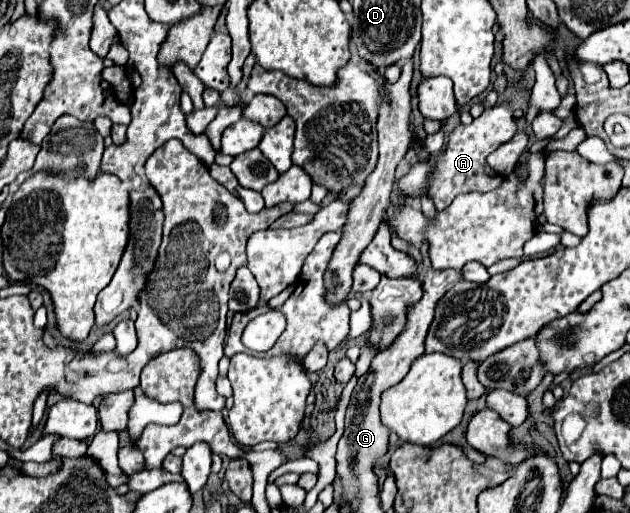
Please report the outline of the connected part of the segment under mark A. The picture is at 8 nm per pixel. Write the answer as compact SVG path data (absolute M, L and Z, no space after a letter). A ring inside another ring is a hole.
M493 106L485 110L479 118L475 118L469 126L459 124L447 140L447 146L441 154L435 156L435 166L429 168L427 162L417 162L411 166L411 170L397 182L399 190L409 198L419 198L421 194L427 194L435 200L435 208L443 210L447 208L457 194L465 192L489 192L497 188L503 182L503 176L493 172L489 164L485 162L487 154L493 152L499 144L513 138L517 126L513 120L513 112L505 106Z

